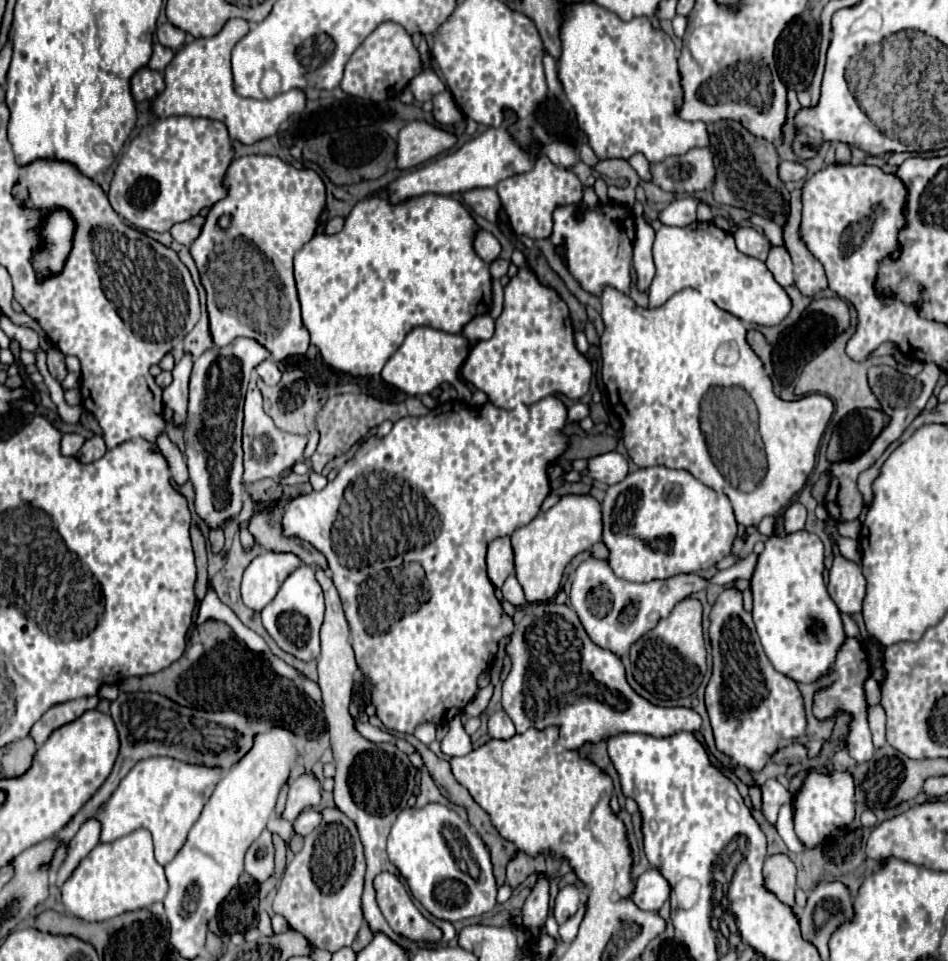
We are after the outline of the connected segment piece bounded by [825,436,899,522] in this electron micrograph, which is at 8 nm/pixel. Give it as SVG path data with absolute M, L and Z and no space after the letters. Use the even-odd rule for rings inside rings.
M879 436L877 442L873 442L873 448L869 448L869 452L865 452L861 458L831 466L831 488L825 496L825 508L835 520L843 522L855 520L859 516L863 508L863 496L857 488L857 476L871 468L885 448L897 438L899 436Z

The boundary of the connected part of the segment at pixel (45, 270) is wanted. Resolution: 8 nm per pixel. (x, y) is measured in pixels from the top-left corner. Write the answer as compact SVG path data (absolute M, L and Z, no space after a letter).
M65 208L51 210L39 222L41 244L31 254L31 266L35 270L37 282L61 274L75 236L75 220Z

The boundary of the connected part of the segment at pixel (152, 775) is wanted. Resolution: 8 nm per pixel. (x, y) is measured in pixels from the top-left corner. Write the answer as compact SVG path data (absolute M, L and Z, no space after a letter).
M141 760L141 764L135 764L121 780L113 796L97 814L97 820L101 822L101 842L113 842L133 830L147 828L153 836L155 860L165 866L181 850L187 832L197 822L221 774L223 772L217 772L217 768L181 764L179 760Z

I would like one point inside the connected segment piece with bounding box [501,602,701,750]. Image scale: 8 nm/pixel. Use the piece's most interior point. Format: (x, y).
(559, 676)

